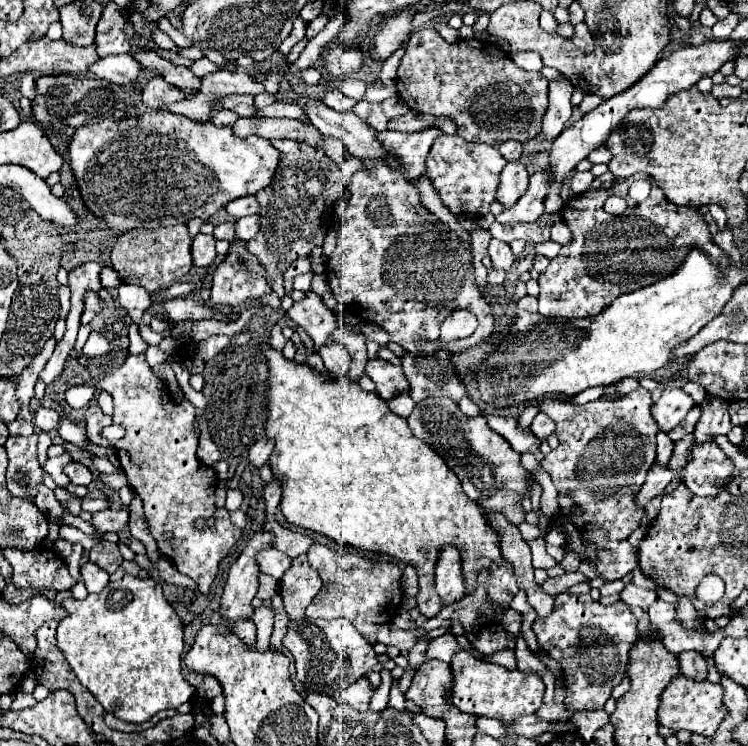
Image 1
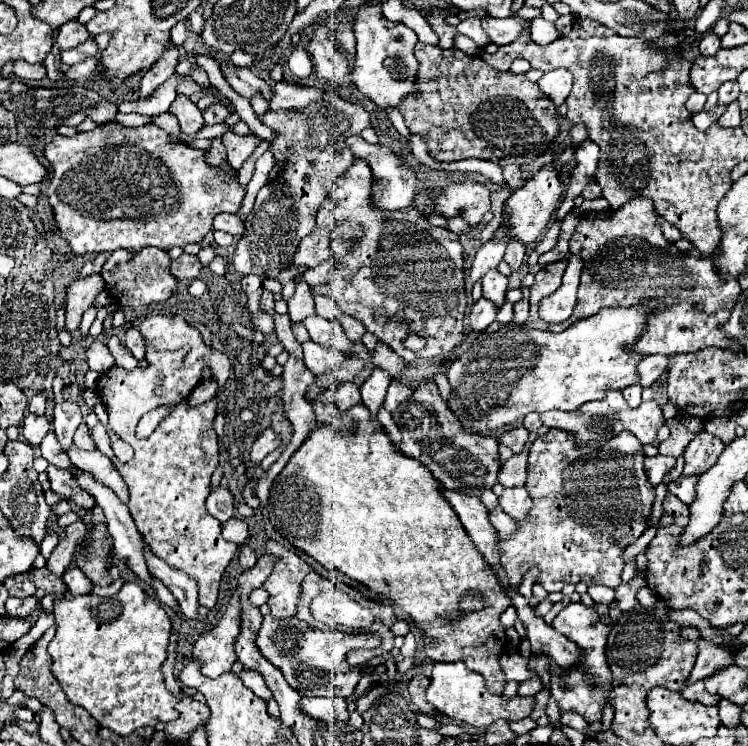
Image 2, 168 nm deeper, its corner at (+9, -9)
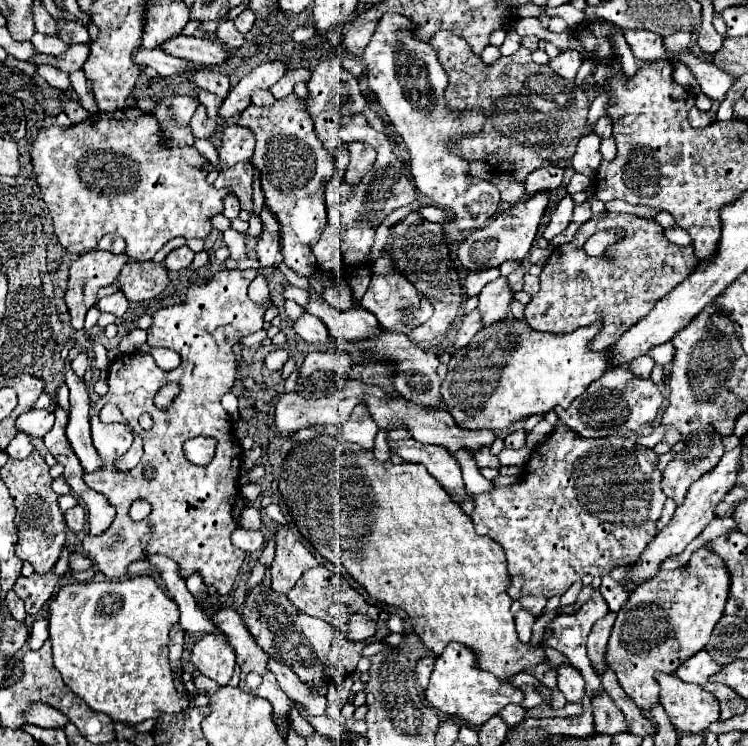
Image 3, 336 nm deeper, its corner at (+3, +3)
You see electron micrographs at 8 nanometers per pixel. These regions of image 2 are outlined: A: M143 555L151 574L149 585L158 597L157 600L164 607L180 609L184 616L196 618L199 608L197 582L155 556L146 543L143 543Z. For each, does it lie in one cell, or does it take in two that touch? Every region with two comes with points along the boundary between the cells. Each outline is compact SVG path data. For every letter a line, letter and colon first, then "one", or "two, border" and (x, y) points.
A: two, border (151, 577), (154, 576), (171, 593), (179, 608)

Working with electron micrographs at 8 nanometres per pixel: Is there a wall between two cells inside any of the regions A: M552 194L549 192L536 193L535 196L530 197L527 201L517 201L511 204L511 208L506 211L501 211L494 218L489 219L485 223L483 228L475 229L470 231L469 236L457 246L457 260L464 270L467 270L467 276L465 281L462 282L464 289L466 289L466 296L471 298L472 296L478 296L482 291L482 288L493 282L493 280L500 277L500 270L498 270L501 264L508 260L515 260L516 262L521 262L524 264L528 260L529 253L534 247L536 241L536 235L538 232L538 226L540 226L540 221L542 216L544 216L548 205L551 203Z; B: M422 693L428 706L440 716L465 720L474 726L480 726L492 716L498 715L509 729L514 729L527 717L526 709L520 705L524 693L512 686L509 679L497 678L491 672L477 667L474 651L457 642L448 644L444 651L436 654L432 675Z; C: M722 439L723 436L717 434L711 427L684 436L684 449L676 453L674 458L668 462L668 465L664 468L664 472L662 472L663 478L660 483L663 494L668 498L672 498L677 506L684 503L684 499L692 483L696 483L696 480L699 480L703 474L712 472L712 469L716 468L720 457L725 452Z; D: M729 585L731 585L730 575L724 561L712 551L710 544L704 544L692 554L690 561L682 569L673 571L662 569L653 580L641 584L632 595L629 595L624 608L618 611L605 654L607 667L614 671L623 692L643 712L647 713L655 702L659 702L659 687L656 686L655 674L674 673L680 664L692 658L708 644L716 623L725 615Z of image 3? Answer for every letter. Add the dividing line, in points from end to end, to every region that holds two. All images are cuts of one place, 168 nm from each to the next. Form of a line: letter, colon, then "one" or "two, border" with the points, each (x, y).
A: two, border (497, 267), (482, 269), (468, 271)
B: two, border (519, 705), (517, 703), (509, 703), (496, 714)
C: one
D: one

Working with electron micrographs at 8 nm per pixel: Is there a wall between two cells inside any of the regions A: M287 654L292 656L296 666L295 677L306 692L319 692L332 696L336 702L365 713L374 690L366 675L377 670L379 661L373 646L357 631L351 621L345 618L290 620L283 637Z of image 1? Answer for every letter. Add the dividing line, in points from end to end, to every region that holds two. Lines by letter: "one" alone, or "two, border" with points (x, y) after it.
A: two, border (365, 678), (359, 678), (348, 686), (336, 690), (332, 695)

